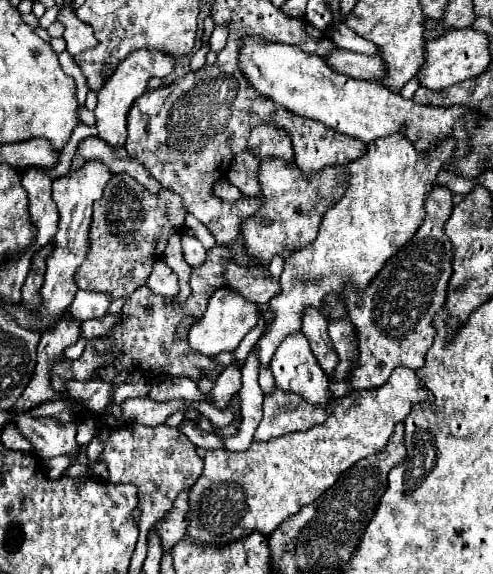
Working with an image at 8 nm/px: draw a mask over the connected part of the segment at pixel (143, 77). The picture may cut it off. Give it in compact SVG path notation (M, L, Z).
M133 51L125 61L119 63L115 73L107 79L103 89L97 93L99 101L95 107L97 117L97 137L105 143L111 143L111 147L123 147L127 139L127 113L137 97L143 95L147 89L147 83L151 77L165 77L173 71L173 59L169 55L163 55L161 51Z

